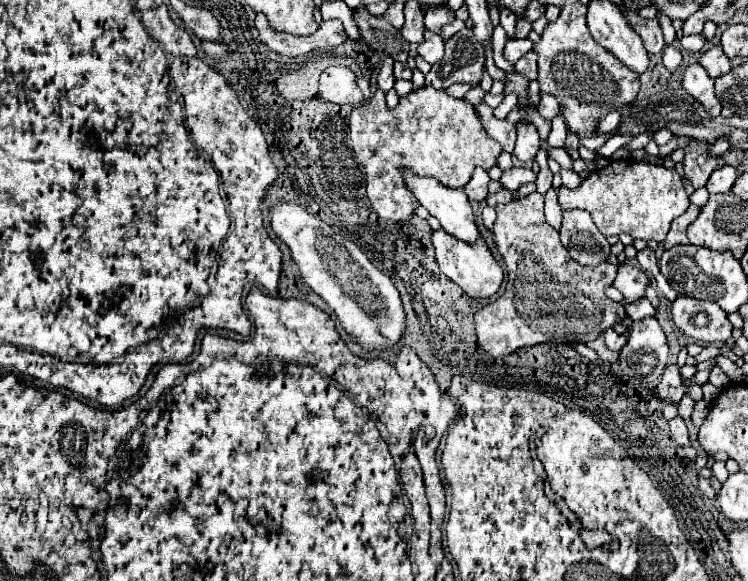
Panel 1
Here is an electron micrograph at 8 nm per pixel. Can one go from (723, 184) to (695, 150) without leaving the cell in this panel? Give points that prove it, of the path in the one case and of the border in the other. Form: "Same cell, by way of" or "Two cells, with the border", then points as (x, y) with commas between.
Two cells, with the border (708, 182), (710, 175), (716, 169), (723, 167), (725, 164)

